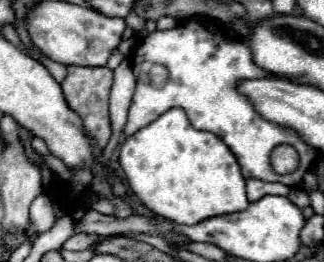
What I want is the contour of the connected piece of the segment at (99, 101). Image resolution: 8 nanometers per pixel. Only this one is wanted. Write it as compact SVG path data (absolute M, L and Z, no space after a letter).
M67 65L67 77L61 83L69 107L81 115L85 131L89 133L89 137L97 141L95 151L103 151L103 147L111 139L111 123L109 123L111 85L113 85L113 71L109 67L79 67L79 65Z

